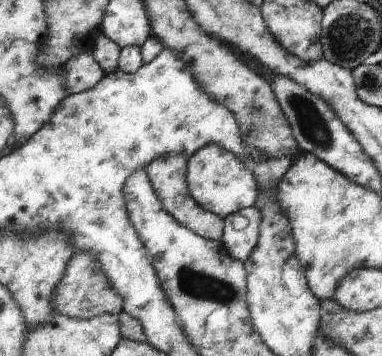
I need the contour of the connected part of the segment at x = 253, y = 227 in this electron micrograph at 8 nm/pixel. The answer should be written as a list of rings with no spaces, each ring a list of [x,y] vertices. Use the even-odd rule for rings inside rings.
[[[254,206],[240,208],[237,212],[228,214],[223,218],[223,232],[220,242],[230,257],[243,262],[250,255],[259,236],[259,223],[259,211]],[[236,215],[246,217],[248,223],[243,229],[236,230],[232,228],[230,222],[232,217],[236,217]]]

